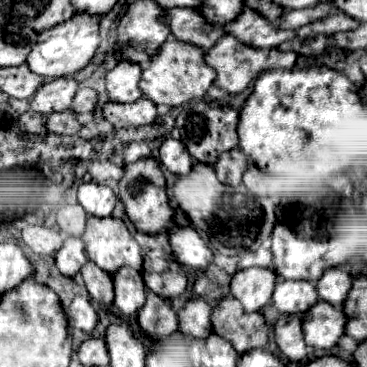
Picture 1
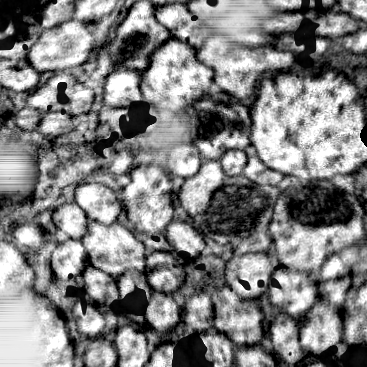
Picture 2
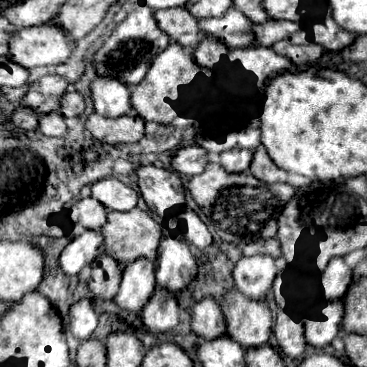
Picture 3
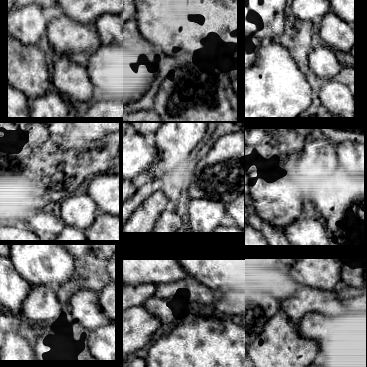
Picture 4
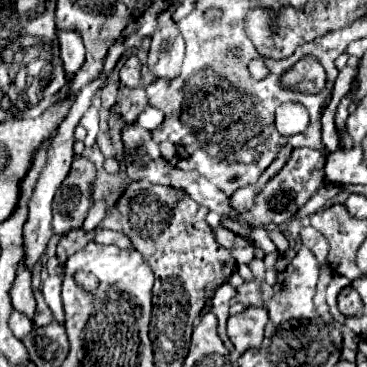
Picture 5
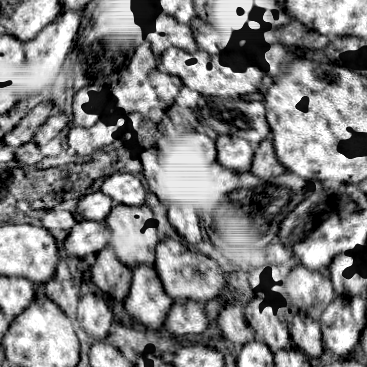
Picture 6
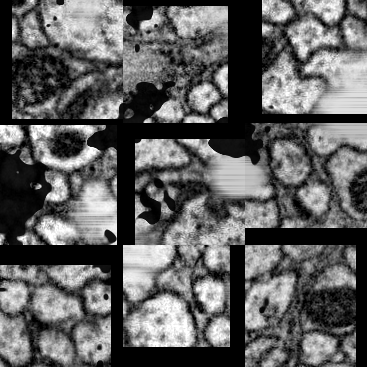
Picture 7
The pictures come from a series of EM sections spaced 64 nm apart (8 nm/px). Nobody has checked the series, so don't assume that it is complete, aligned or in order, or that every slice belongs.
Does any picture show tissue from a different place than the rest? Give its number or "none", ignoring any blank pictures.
5

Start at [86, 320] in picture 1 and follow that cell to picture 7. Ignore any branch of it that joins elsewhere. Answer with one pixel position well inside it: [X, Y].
[211, 292]

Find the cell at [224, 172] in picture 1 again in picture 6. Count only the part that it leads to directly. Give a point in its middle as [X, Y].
[234, 153]

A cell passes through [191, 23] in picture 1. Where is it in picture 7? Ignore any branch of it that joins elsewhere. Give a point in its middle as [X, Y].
[277, 11]

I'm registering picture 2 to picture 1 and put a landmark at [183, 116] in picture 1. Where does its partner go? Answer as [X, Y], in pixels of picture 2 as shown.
[190, 119]

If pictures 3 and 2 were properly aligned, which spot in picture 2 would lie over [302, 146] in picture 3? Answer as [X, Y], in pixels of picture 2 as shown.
[294, 150]

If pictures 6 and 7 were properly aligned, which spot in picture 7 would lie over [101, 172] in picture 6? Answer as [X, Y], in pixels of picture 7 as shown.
[207, 59]

